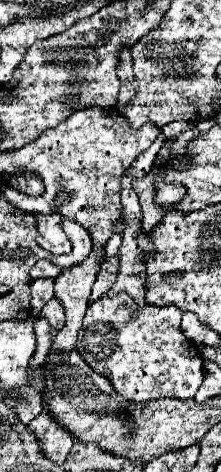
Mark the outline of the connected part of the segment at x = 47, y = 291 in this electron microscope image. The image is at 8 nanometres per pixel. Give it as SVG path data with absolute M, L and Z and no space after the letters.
M37 278L31 282L31 306L33 316L41 312L41 308L53 298L53 280L51 278Z

